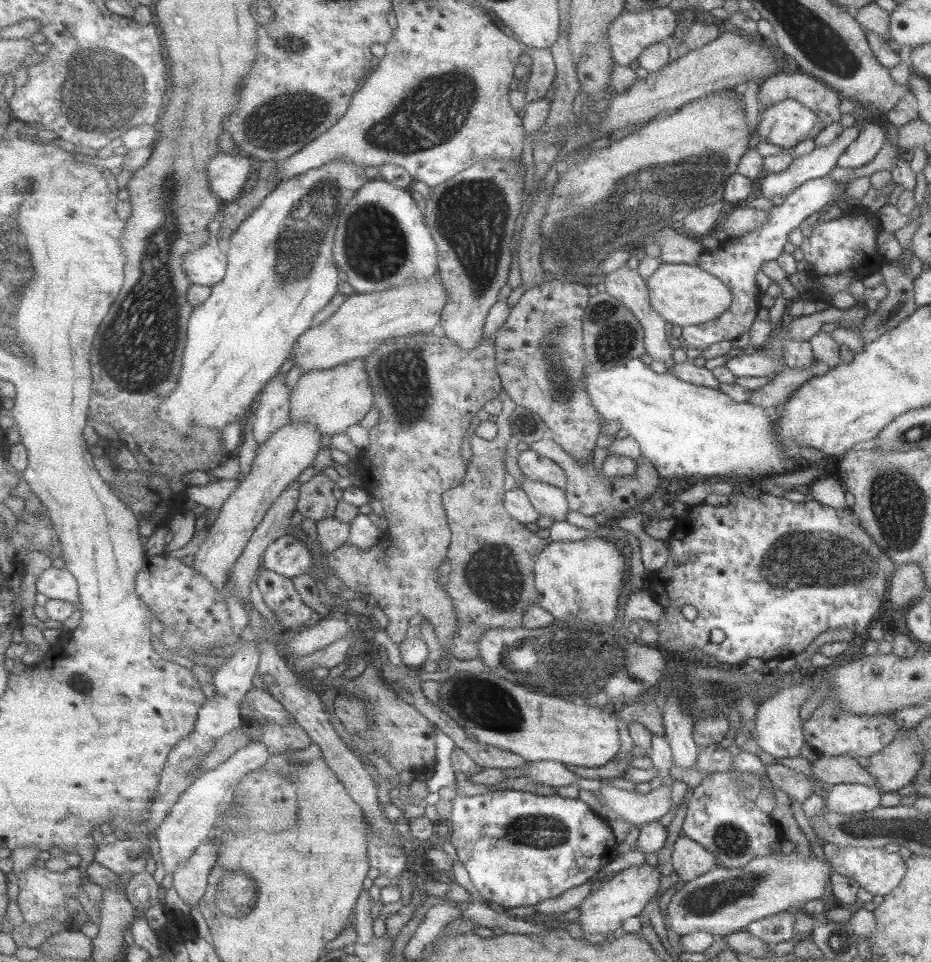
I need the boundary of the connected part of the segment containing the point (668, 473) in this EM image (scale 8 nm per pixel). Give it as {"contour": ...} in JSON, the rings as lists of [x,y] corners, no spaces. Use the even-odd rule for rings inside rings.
{"contour":[[[631,359],[627,361],[624,365],[619,367],[614,367],[609,370],[596,370],[592,369],[591,366],[588,366],[586,369],[586,374],[584,375],[584,386],[585,391],[587,392],[589,398],[591,399],[592,405],[596,406],[596,409],[599,409],[600,417],[602,417],[606,422],[617,421],[620,423],[622,429],[628,431],[630,437],[632,437],[641,448],[641,456],[646,456],[652,464],[654,464],[660,478],[666,478],[671,480],[676,478],[676,476],[730,476],[737,479],[737,482],[749,482],[750,478],[756,478],[757,481],[761,480],[764,477],[767,477],[768,474],[776,473],[787,473],[800,470],[796,467],[796,462],[792,455],[786,454],[782,444],[779,442],[777,435],[775,434],[775,422],[776,420],[772,419],[765,412],[764,409],[759,408],[758,406],[749,404],[748,402],[736,403],[732,401],[726,394],[723,394],[719,389],[712,389],[706,386],[697,386],[696,384],[691,384],[684,380],[678,379],[674,376],[667,376],[666,374],[655,374],[650,366],[647,366],[640,359]]]}

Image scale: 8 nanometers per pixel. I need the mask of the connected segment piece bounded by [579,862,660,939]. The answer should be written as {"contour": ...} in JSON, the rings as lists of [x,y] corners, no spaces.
{"contour":[[[646,862],[642,866],[630,866],[608,879],[596,892],[584,899],[580,906],[579,922],[585,938],[602,939],[622,926],[627,918],[639,917],[645,906],[654,897],[660,886],[660,872]]]}

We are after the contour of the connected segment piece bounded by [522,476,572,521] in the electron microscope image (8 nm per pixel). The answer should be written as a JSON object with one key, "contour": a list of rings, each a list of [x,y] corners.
{"contour":[[[524,476],[523,490],[530,496],[534,507],[542,516],[549,516],[557,521],[566,521],[572,511],[567,492],[546,481],[534,481]]]}

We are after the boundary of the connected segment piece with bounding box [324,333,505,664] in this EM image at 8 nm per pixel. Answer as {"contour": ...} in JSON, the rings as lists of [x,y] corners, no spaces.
{"contour":[[[418,333],[416,335],[408,335],[388,340],[383,347],[378,348],[378,351],[367,359],[367,370],[371,377],[372,389],[375,390],[375,406],[381,412],[381,418],[379,423],[375,427],[371,428],[372,442],[370,443],[370,446],[361,452],[365,452],[366,456],[368,456],[368,458],[364,460],[364,464],[366,464],[366,466],[374,472],[376,484],[378,484],[379,488],[372,488],[370,492],[384,502],[384,507],[387,510],[386,516],[388,524],[390,524],[389,531],[391,535],[388,538],[388,542],[381,544],[381,548],[383,548],[382,550],[375,549],[370,550],[369,552],[349,541],[344,544],[344,546],[340,546],[335,553],[326,555],[324,565],[326,568],[333,568],[335,570],[335,576],[339,577],[346,584],[347,588],[351,588],[351,590],[357,592],[368,593],[375,599],[375,602],[379,604],[390,618],[387,632],[394,644],[400,645],[407,640],[407,637],[409,636],[409,628],[411,627],[410,620],[412,620],[412,618],[416,618],[416,616],[420,616],[420,614],[428,618],[428,620],[434,624],[436,635],[438,639],[440,639],[444,650],[446,650],[444,655],[442,654],[442,658],[438,660],[438,663],[442,664],[443,662],[448,662],[448,664],[451,664],[450,660],[447,659],[447,655],[454,652],[451,648],[451,642],[455,640],[455,636],[457,636],[457,633],[460,631],[460,612],[458,612],[458,608],[456,608],[456,600],[448,594],[448,588],[446,588],[446,585],[442,585],[439,582],[440,576],[438,575],[438,568],[440,568],[440,566],[449,559],[449,552],[451,551],[452,546],[452,536],[454,536],[454,534],[452,534],[450,520],[448,520],[448,510],[443,506],[443,503],[445,495],[450,490],[464,485],[464,481],[468,478],[470,466],[466,461],[466,458],[464,458],[464,454],[462,454],[462,444],[464,444],[464,440],[466,440],[466,437],[468,436],[468,430],[475,427],[474,418],[476,418],[476,416],[478,417],[480,410],[487,409],[487,405],[491,403],[492,400],[499,398],[500,394],[505,391],[505,387],[503,386],[503,377],[499,372],[497,346],[492,337],[487,337],[482,340],[482,344],[480,344],[479,348],[468,353],[461,350],[460,344],[458,344],[456,340],[451,339],[445,334],[434,335],[434,333]]]}

